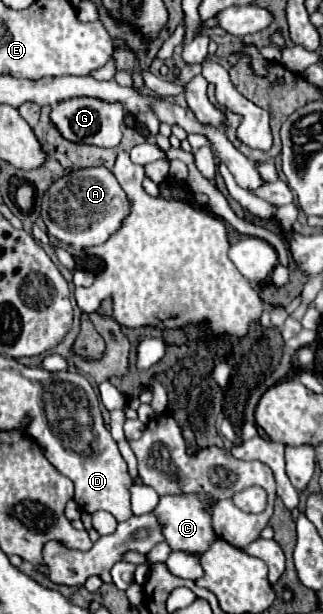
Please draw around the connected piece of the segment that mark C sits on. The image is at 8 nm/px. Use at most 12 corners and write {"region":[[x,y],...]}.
{"region":[[162,496],[172,550],[206,552],[216,540],[206,496]]}

